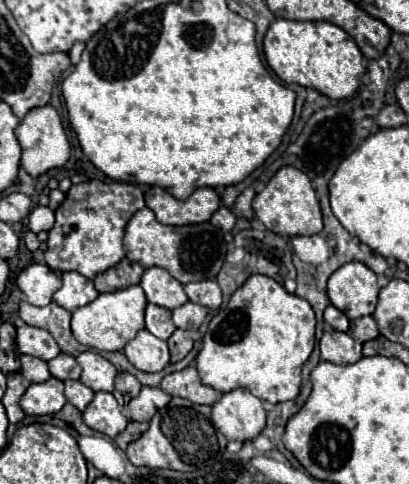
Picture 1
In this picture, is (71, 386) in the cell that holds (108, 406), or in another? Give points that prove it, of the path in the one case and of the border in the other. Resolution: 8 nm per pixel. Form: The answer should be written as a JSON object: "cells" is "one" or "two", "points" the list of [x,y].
{"cells":"two","points":[[82,412],[86,410],[86,407],[88,407],[88,405],[92,402],[92,399],[94,399],[95,392]]}

